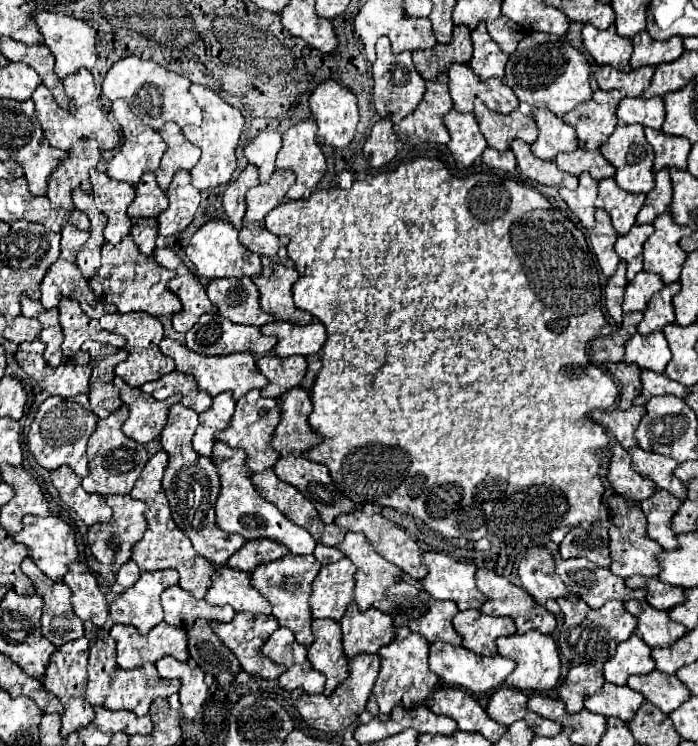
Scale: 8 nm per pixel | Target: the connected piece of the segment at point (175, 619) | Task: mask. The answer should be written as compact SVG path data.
M172 586L162 592L162 608L164 608L164 622L190 630L196 618L216 620L216 622L230 622L234 618L234 610L230 606L210 606L206 600L194 600L190 592L182 590L180 586Z

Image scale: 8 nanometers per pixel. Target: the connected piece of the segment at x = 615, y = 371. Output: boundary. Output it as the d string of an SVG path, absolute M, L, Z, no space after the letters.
M608 362L602 366L620 386L620 410L628 410L634 404L634 398L642 390L640 382L640 368L636 364L624 364L624 362Z

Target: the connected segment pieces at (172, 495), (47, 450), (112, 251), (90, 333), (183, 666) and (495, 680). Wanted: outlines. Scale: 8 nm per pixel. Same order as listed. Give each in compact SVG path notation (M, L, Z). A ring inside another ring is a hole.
M174 404L170 408L168 414L168 424L162 430L160 442L162 448L168 452L170 462L164 470L164 478L162 478L162 488L164 494L170 502L170 510L172 510L172 518L176 522L176 526L192 540L194 550L204 556L206 560L214 562L214 564L226 564L226 560L242 548L242 544L246 542L242 536L238 534L230 534L230 532L222 532L216 526L216 514L214 514L214 506L216 506L216 498L220 492L220 476L216 466L212 464L212 460L198 456L192 448L192 436L196 432L198 426L198 414L190 408L184 408L182 404Z
M78 394L74 398L60 398L50 396L42 402L42 406L36 412L36 418L30 426L28 434L28 446L36 462L46 470L56 470L58 466L66 464L70 466L80 478L88 474L88 460L86 460L86 442L90 434L94 432L98 424L98 418L90 410L88 396Z
M124 236L118 244L104 244L102 246L102 266L98 274L90 280L90 288L94 290L98 302L114 304L118 312L146 312L150 316L162 318L180 312L182 304L176 294L168 290L168 280L172 272L162 268L154 256L142 256L138 246L134 244L132 236Z
M62 298L58 304L60 310L60 324L64 330L64 342L62 342L62 358L68 364L86 364L82 344L86 340L96 340L100 344L112 344L116 348L124 348L126 340L114 332L106 332L100 328L98 320L88 318L80 304L72 298Z
M164 656L162 660L158 660L156 668L158 668L160 676L180 678L180 682L182 682L182 686L180 686L182 716L186 720L192 720L200 712L200 708L208 696L208 686L204 682L202 668L188 664L188 662L178 662L170 656Z
M434 642L430 646L430 670L436 672L442 680L446 680L446 684L450 686L458 686L458 688L466 688L474 694L482 694L482 692L492 692L498 690L506 676L514 670L514 660L504 658L504 656L478 656L474 652L470 652L468 648L462 646L452 646L446 642Z

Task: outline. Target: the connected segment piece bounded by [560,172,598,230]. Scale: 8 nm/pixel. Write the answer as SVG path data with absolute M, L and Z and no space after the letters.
M580 174L580 186L572 192L566 188L560 188L560 196L568 204L568 208L578 216L580 224L590 230L594 228L594 200L598 194L598 182L590 174Z

